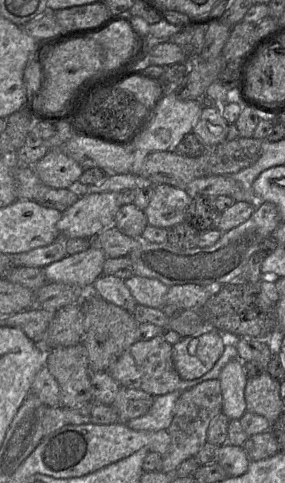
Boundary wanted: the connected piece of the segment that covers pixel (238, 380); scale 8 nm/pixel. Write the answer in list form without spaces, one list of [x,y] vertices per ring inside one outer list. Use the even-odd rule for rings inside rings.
[[[240,359],[228,362],[222,369],[221,383],[224,413],[230,420],[240,420],[246,413],[245,387],[248,380],[244,363]]]

